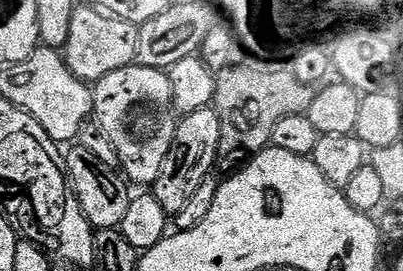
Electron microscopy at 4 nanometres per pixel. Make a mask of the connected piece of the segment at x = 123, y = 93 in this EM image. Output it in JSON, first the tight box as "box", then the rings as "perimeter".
{"box":[93,63,179,187],"perimeter":[[[135,63],[120,71],[112,71],[112,75],[104,75],[104,79],[100,79],[93,86],[93,90],[94,117],[104,135],[112,139],[112,147],[116,147],[118,163],[127,182],[135,186],[142,185],[138,187],[153,186],[154,180],[160,175],[160,167],[164,167],[164,159],[168,159],[168,151],[178,130],[179,118],[174,108],[174,83],[169,72]]]}

